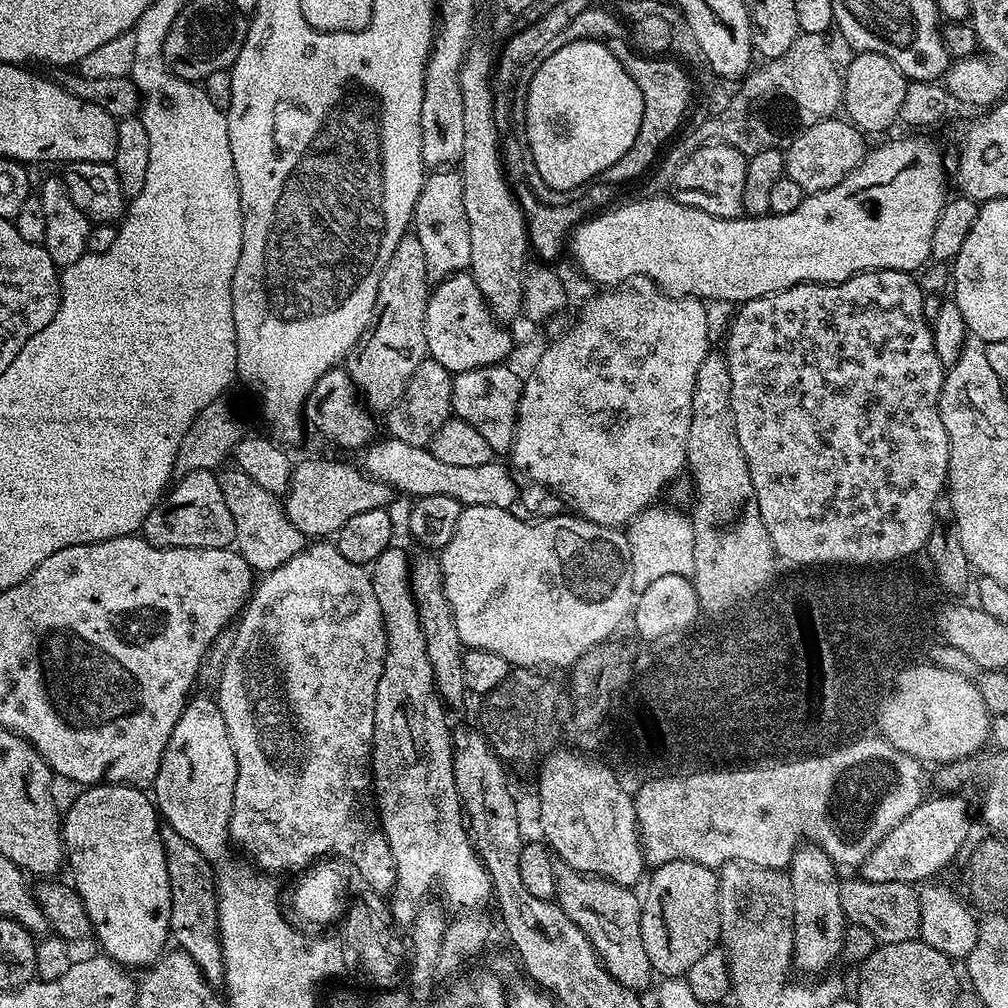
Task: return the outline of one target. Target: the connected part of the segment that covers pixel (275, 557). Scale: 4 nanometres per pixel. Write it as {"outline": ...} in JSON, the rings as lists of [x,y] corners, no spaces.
{"outline":[[[238,470],[228,471],[221,471],[218,476],[222,498],[226,498],[226,510],[230,510],[230,518],[234,518],[234,547],[248,565],[260,574],[272,572],[304,551],[306,537],[290,522],[277,496],[270,494],[270,490],[262,490],[248,475]]]}

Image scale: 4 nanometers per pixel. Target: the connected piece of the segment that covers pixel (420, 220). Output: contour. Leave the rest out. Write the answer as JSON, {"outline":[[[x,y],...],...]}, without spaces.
{"outline":[[[432,170],[427,173],[411,227],[422,242],[426,266],[433,277],[453,276],[470,265],[470,222],[466,222],[466,206],[462,202],[462,178],[456,170]]]}

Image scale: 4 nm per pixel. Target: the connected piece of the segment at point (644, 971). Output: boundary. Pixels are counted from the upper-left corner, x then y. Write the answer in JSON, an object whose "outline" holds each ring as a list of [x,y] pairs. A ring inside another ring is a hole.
{"outline":[[[567,866],[557,867],[555,903],[586,934],[606,970],[622,986],[641,990],[654,976],[650,958],[646,958],[646,946],[642,946],[640,933],[641,897],[631,887],[615,884],[600,876],[587,876]]]}

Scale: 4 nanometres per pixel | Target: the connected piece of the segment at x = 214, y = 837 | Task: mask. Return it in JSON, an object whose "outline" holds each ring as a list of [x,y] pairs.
{"outline":[[[193,695],[191,699],[185,703],[182,714],[174,726],[174,734],[170,738],[170,742],[162,754],[162,762],[160,763],[160,769],[156,775],[156,782],[154,785],[154,803],[156,805],[157,813],[159,813],[162,817],[163,823],[167,825],[167,827],[172,828],[178,834],[182,834],[182,838],[186,838],[186,842],[193,844],[194,847],[197,848],[209,862],[217,862],[216,860],[222,859],[223,856],[227,854],[228,844],[230,845],[230,836],[226,829],[229,827],[229,817],[231,817],[232,814],[234,788],[236,786],[236,779],[238,778],[238,762],[234,758],[234,746],[228,737],[228,731],[226,730],[226,718],[222,718],[220,705],[216,703],[215,699],[213,699],[211,695],[195,696],[196,695]]]}

